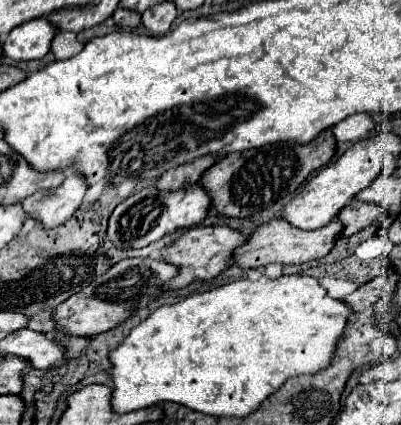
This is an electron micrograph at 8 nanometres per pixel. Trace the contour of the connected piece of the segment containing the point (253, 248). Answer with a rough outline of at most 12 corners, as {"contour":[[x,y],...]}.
{"contour":[[342,224],[258,226],[234,250],[240,268],[302,264],[334,246]]}

